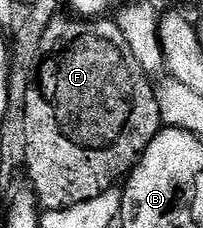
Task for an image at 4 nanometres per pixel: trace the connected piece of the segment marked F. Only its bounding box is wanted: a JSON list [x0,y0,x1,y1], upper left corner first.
[24,18,164,212]

